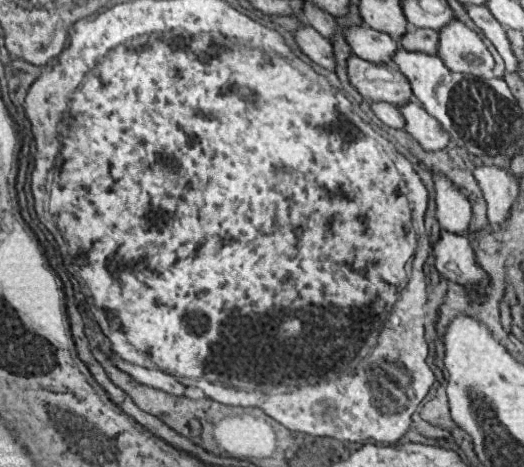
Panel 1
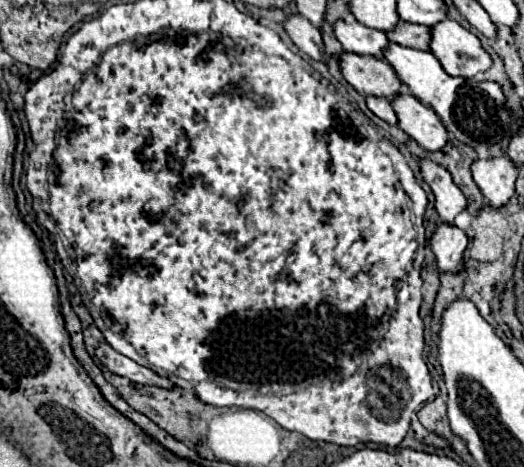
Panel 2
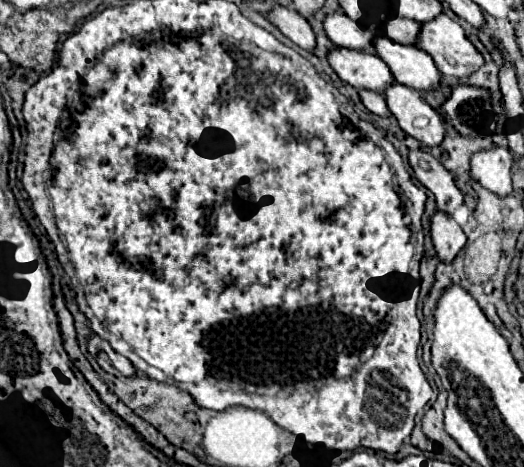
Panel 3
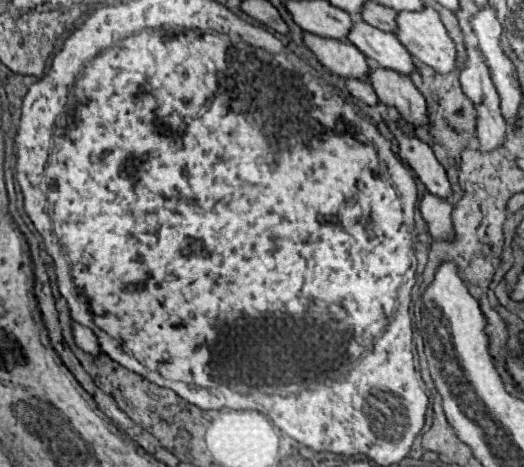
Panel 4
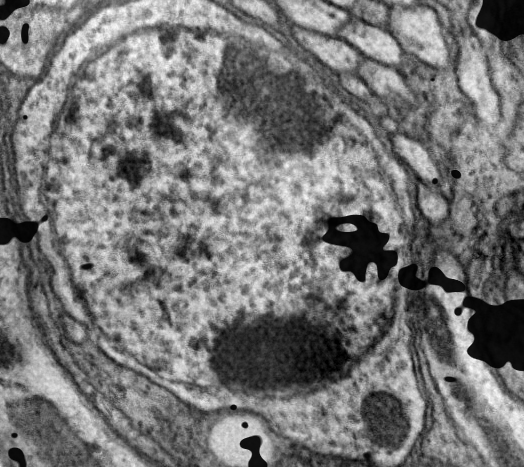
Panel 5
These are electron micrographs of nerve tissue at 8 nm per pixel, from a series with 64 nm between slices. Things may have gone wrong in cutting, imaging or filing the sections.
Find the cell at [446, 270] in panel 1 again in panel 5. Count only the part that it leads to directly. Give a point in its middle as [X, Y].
[433, 205]

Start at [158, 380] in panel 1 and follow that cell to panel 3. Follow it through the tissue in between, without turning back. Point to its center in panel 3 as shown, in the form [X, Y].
[116, 364]

